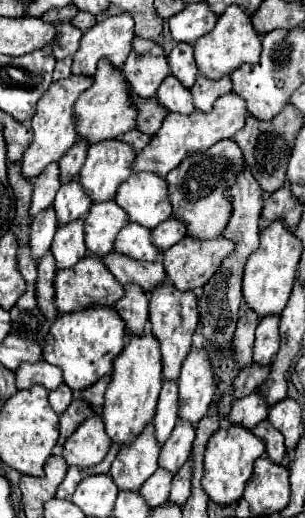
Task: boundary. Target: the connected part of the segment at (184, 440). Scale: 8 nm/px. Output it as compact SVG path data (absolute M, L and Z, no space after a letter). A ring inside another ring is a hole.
M177 423L175 431L171 431L167 443L161 449L159 465L167 471L177 473L191 453L193 441L195 441L195 427L191 427L191 423Z

